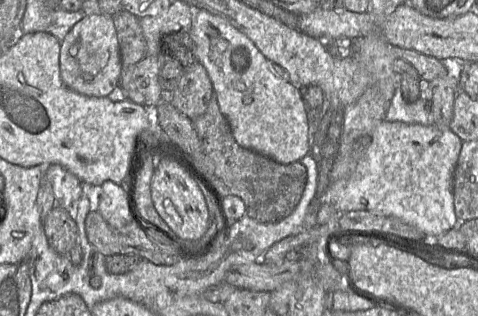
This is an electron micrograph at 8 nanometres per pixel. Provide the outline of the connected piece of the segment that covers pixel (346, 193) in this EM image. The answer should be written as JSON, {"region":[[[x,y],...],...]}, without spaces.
{"region":[[[384,120],[370,141],[364,140],[365,151],[349,178],[331,182],[320,197],[317,225],[348,211],[368,211],[398,218],[437,240],[461,222],[454,210],[453,177],[462,144],[449,127]]]}

